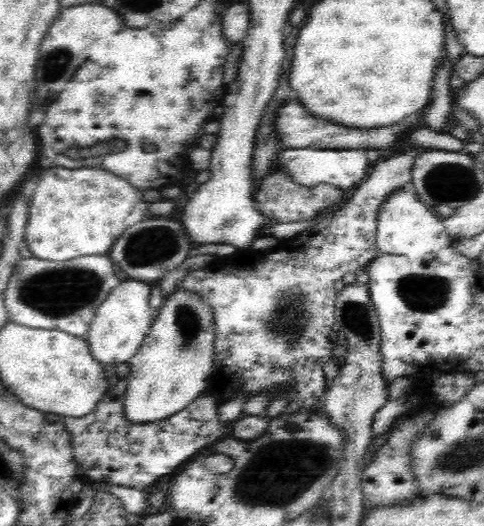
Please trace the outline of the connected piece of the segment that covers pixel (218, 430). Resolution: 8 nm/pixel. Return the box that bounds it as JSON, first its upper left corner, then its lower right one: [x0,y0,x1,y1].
[63,380,227,488]

